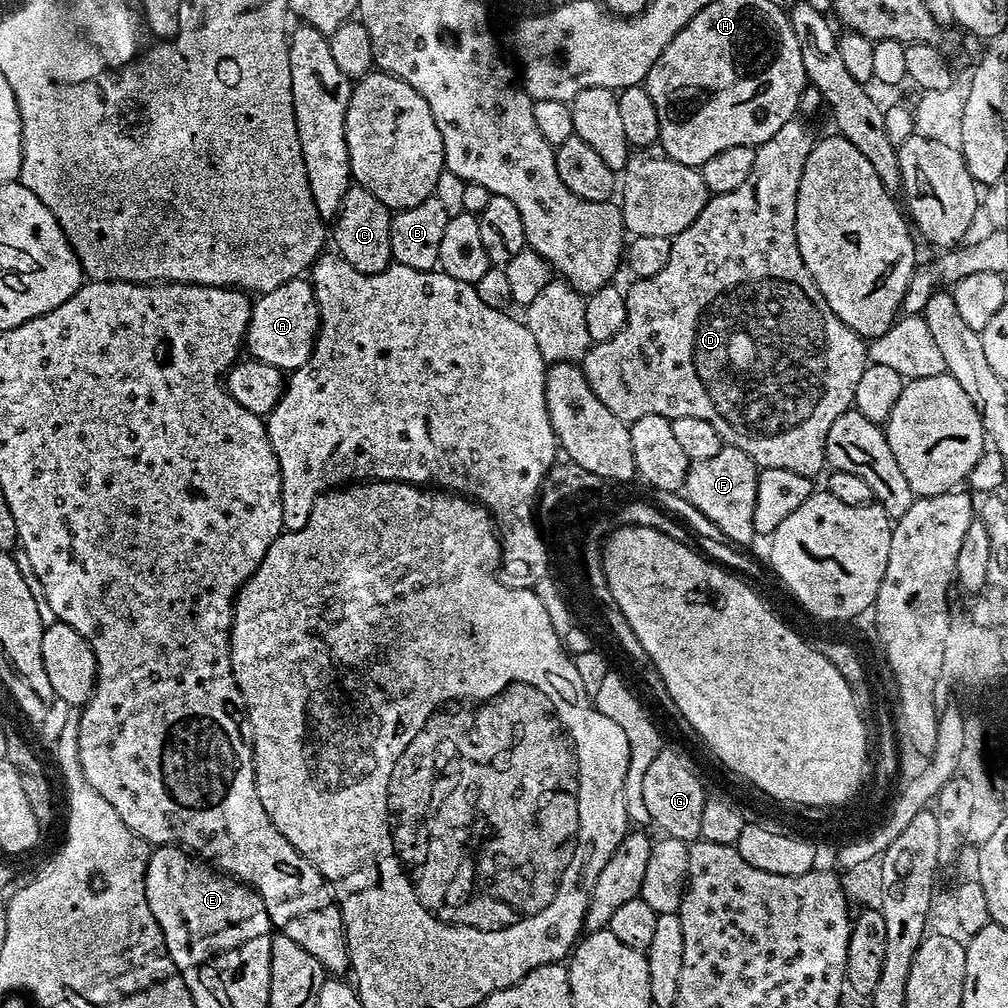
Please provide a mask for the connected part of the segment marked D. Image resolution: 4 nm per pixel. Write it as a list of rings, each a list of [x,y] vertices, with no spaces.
[[[793,118],[786,122],[774,134],[774,138],[766,138],[756,148],[754,170],[742,186],[734,186],[729,192],[717,192],[704,203],[704,209],[682,230],[672,237],[670,258],[658,274],[641,280],[633,279],[632,285],[624,292],[626,320],[622,330],[614,334],[601,344],[592,344],[582,359],[584,377],[594,392],[618,419],[631,422],[658,414],[667,420],[674,418],[702,418],[710,422],[714,430],[723,438],[729,448],[742,450],[756,464],[757,469],[777,468],[778,470],[794,470],[794,474],[815,477],[816,472],[823,473],[826,468],[824,447],[826,434],[830,434],[830,426],[834,426],[834,418],[843,412],[849,411],[854,405],[854,390],[858,390],[858,381],[861,380],[864,369],[868,367],[868,349],[865,337],[850,330],[848,326],[826,306],[814,278],[810,278],[810,270],[806,270],[806,262],[802,262],[802,254],[798,250],[796,237],[796,207],[798,206],[798,186],[802,182],[802,170],[806,170],[806,158],[810,154],[814,143],[814,136],[808,133],[806,125],[800,118]]]

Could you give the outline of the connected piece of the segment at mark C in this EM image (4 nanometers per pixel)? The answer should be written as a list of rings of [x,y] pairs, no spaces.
[[[353,183],[346,190],[342,206],[336,213],[330,228],[331,243],[332,240],[336,243],[335,251],[346,262],[350,262],[354,270],[362,274],[378,274],[386,270],[389,264],[393,263],[390,250],[390,222],[393,215],[393,209],[378,202],[378,198],[370,194],[370,190],[366,190],[358,183]]]

